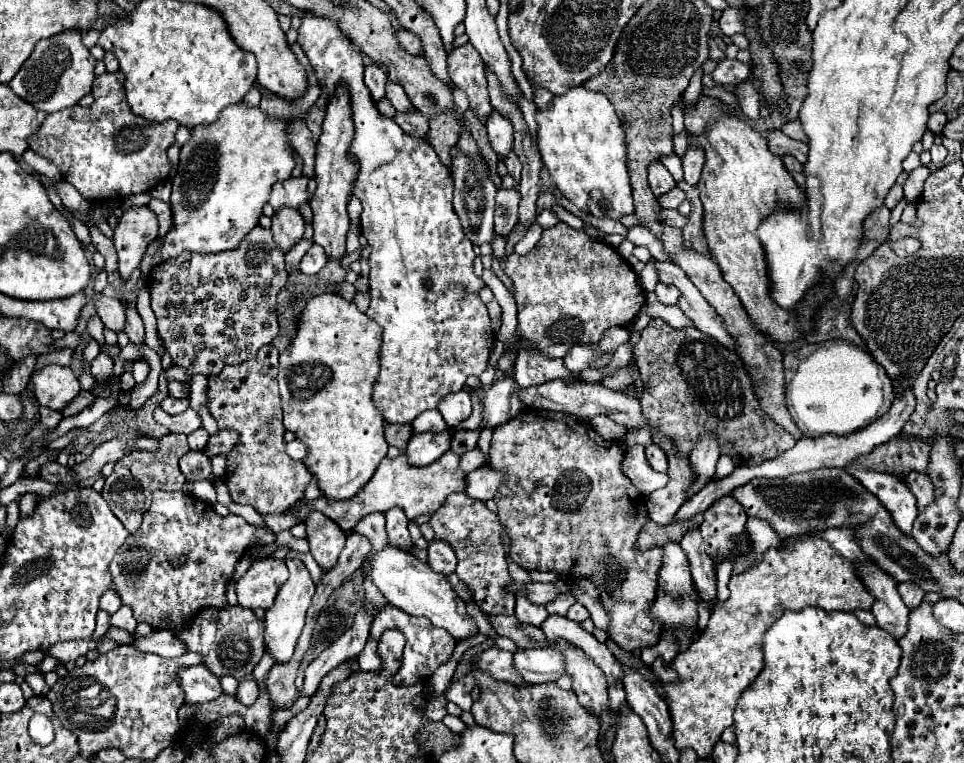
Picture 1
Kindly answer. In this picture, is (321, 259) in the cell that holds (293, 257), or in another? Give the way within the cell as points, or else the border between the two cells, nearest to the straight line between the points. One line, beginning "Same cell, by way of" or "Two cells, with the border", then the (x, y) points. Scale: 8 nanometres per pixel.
Two cells, with the border (300, 271), (301, 260), (303, 259), (303, 256), (311, 249), (311, 246), (314, 243)

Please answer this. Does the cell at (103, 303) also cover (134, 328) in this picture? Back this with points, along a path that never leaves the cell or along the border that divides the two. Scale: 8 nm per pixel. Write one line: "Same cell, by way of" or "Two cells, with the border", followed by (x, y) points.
Two cells, with the border (124, 332), (128, 322), (126, 315), (126, 306), (124, 305), (125, 302)

